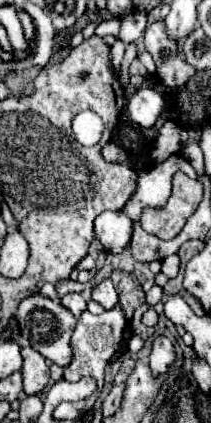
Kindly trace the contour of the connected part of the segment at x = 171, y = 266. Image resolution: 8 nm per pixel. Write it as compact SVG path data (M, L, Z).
M171 255L171 257L163 259L161 271L163 271L167 277L175 277L177 271L179 271L179 257L177 257L177 255Z

